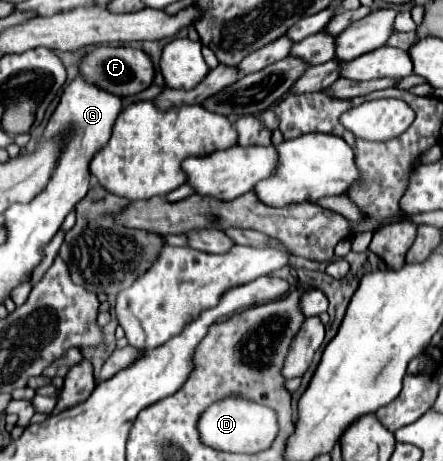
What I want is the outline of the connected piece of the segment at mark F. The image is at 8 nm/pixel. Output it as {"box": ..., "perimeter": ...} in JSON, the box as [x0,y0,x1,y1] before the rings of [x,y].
{"box":[79,47,155,97],"perimeter":[[[99,47],[83,59],[79,71],[87,77],[87,81],[97,83],[105,91],[121,97],[131,97],[145,91],[155,79],[155,67],[151,57],[145,51],[131,47]]]}

